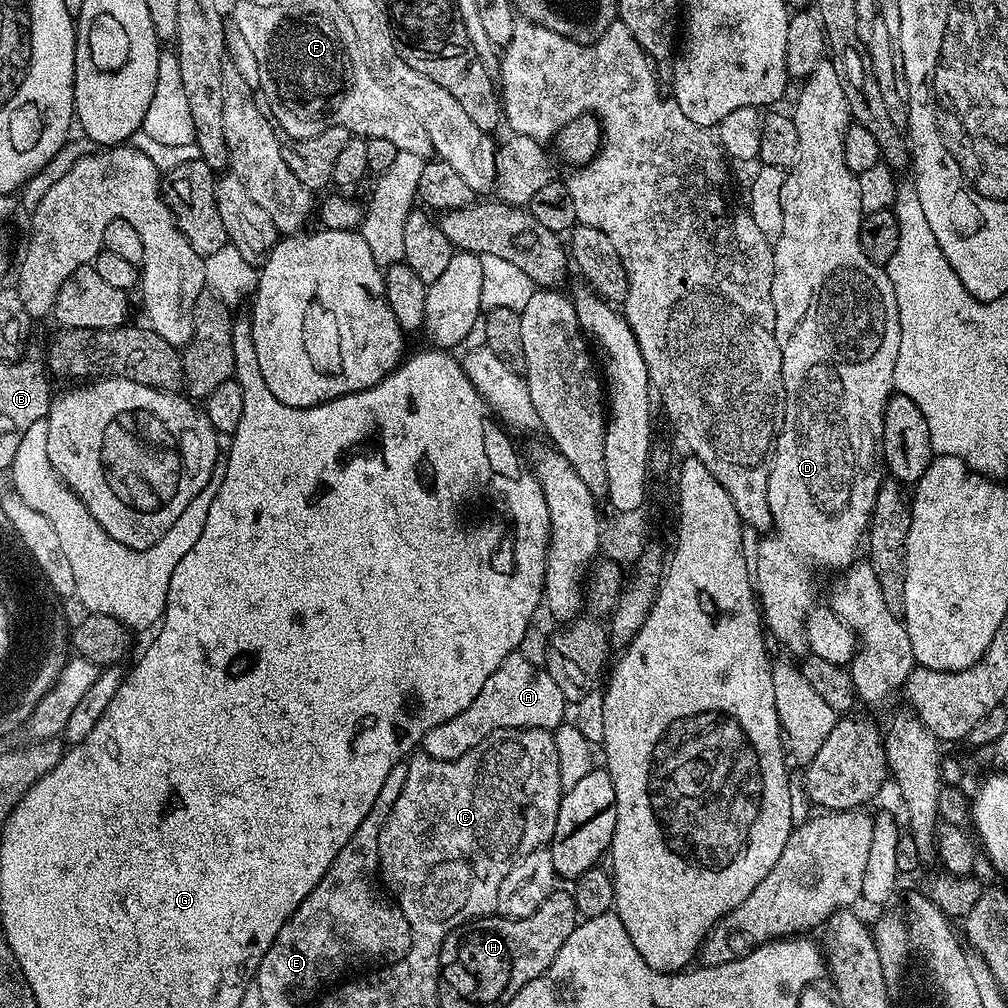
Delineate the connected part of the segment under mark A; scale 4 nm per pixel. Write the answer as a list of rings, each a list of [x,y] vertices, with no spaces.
[[[513,654],[504,659],[502,666],[498,666],[498,670],[494,670],[494,674],[486,678],[482,690],[478,690],[478,698],[474,698],[474,702],[470,702],[470,706],[466,706],[462,714],[454,714],[454,718],[434,726],[434,730],[424,735],[422,741],[424,753],[430,758],[439,760],[457,760],[462,758],[462,754],[478,746],[478,742],[482,742],[482,738],[486,738],[494,730],[503,728],[554,730],[559,726],[565,719],[566,701],[562,690],[558,690],[558,682],[554,682],[554,678],[550,678],[546,670],[540,669],[539,672],[526,657],[520,655]]]

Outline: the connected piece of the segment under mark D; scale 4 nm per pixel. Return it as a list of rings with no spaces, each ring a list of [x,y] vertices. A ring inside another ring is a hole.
[[[821,59],[820,65],[803,81],[800,93],[796,96],[796,109],[790,112],[794,126],[798,130],[798,158],[794,171],[781,186],[782,232],[774,240],[772,257],[774,258],[774,278],[770,286],[770,298],[774,302],[774,334],[778,342],[778,350],[782,350],[782,382],[784,383],[784,424],[776,438],[776,446],[772,450],[772,473],[768,479],[768,505],[772,515],[772,528],[776,536],[768,536],[756,548],[754,556],[754,588],[758,593],[758,603],[762,613],[762,624],[780,644],[785,644],[792,652],[803,653],[808,647],[804,633],[804,620],[812,611],[816,600],[816,572],[814,568],[848,568],[857,559],[856,551],[861,551],[868,525],[872,518],[872,507],[880,489],[882,479],[882,460],[878,453],[882,448],[884,435],[882,422],[889,396],[894,389],[894,362],[898,362],[898,342],[900,341],[900,315],[898,302],[894,298],[894,286],[890,286],[887,271],[881,265],[870,262],[862,250],[860,241],[860,223],[864,220],[862,197],[858,190],[858,175],[846,166],[844,143],[846,130],[850,123],[846,93],[842,90],[842,82],[838,82],[838,74],[832,61]]]

